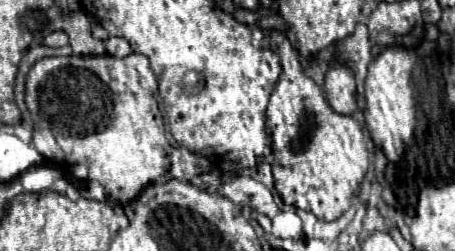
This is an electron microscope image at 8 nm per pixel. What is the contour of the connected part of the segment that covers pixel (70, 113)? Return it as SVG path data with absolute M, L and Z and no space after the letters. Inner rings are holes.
M131 53L123 59L111 55L71 55L71 57L43 57L27 73L25 93L39 93L39 111L41 119L49 123L49 129L57 137L57 157L53 161L69 165L69 171L79 179L95 179L105 188L111 199L119 203L129 203L135 199L147 185L155 183L169 171L169 153L171 145L165 135L165 125L155 101L157 81L151 73L149 59L139 53Z

